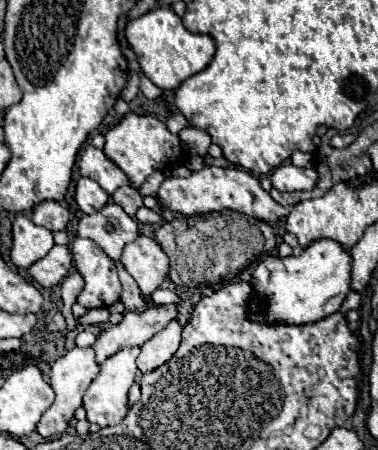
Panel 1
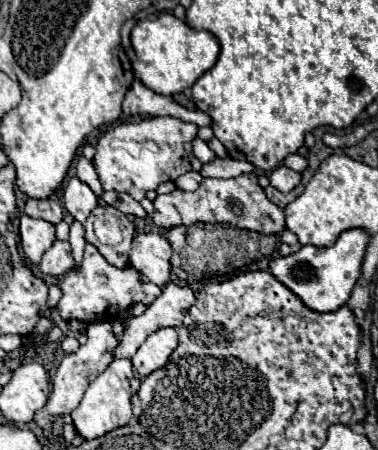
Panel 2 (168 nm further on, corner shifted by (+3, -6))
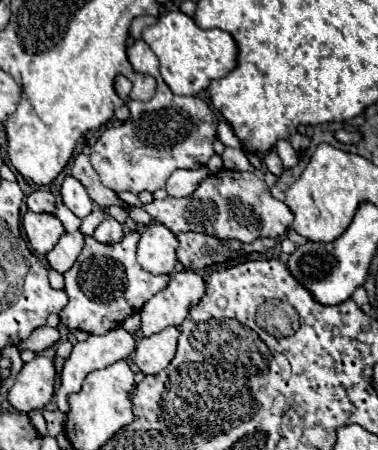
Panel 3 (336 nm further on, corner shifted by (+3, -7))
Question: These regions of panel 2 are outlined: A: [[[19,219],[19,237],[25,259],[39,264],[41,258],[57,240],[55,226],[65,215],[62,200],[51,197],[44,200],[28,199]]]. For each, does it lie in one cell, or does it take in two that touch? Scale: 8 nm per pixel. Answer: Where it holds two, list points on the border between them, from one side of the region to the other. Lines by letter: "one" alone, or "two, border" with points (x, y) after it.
A: two, border (23, 213), (31, 217), (45, 219), (54, 226)

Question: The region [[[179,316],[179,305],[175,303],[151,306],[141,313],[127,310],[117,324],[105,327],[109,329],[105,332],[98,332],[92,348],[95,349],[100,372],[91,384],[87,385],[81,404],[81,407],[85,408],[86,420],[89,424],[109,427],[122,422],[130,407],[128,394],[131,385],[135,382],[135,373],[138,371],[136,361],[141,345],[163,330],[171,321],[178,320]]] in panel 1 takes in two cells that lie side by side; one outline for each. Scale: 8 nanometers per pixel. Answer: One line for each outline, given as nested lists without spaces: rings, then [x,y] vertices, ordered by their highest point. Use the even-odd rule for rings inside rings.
[[[175,303],[151,306],[141,313],[127,310],[117,324],[105,327],[109,329],[105,332],[98,332],[92,345],[98,363],[103,364],[122,348],[141,347],[179,316],[179,305]]]
[[[140,347],[122,348],[100,365],[100,372],[91,384],[87,385],[81,404],[81,407],[85,408],[89,424],[98,424],[100,427],[116,426],[125,418],[130,407],[129,389],[135,382],[135,373],[138,371],[136,361],[139,354]]]

